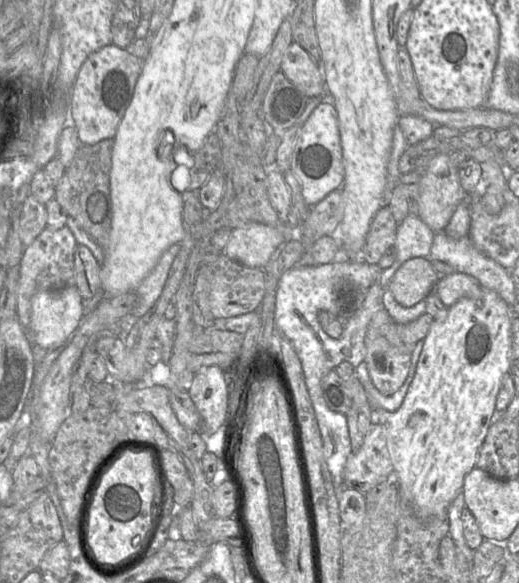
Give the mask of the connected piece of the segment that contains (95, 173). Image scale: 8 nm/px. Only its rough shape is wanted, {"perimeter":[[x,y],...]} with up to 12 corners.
{"perimeter":[[113,138],[80,145],[55,198],[104,249]]}

